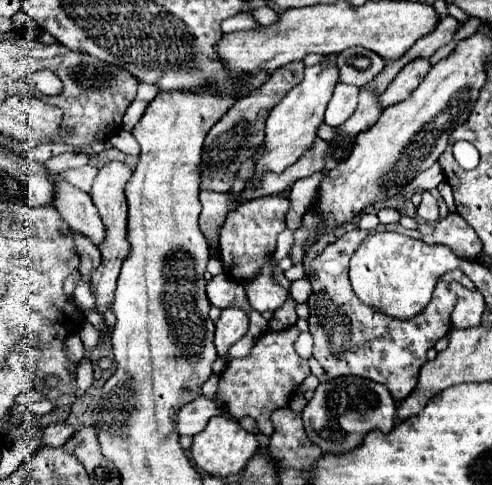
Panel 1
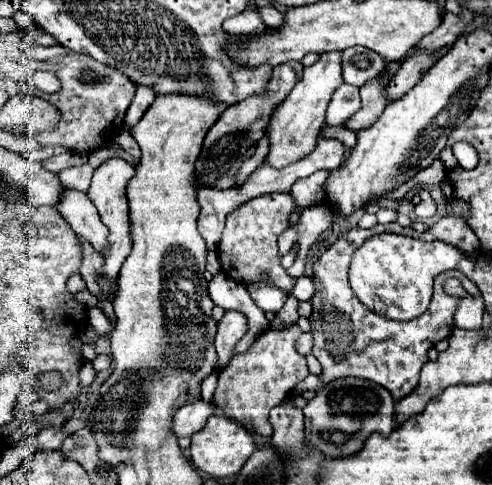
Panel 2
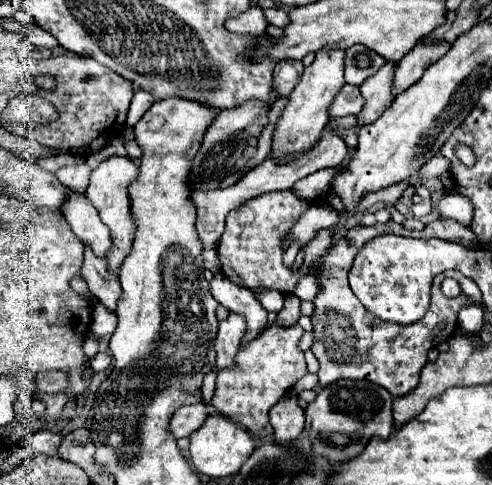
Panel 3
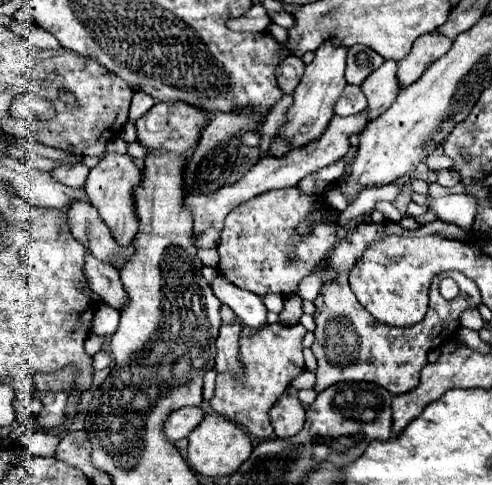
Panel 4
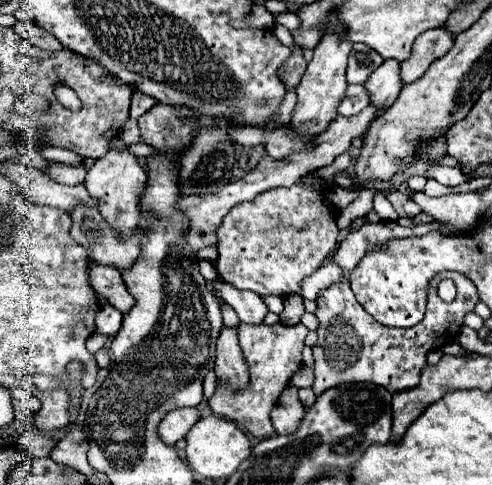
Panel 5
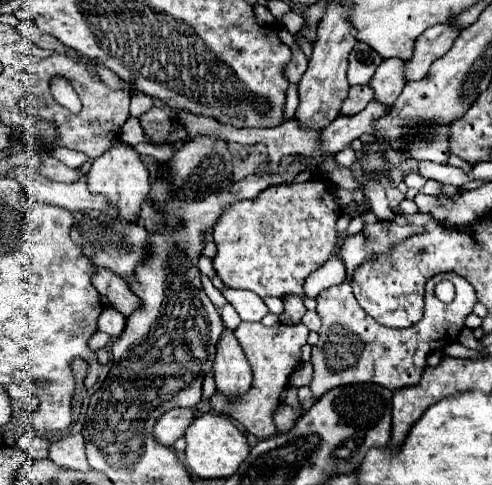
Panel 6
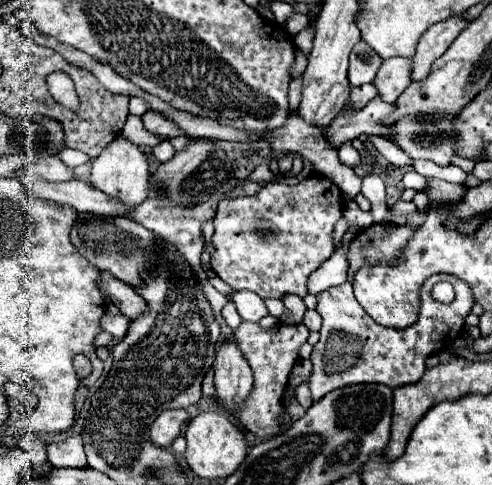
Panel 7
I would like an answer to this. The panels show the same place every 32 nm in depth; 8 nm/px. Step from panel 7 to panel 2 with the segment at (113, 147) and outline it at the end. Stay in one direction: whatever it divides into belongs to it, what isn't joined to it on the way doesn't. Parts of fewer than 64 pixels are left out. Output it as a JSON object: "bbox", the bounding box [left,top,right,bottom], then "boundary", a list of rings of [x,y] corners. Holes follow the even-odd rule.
{"bbox":[88,158,136,290],"boundary":[[[110,158],[94,170],[92,184],[88,190],[88,198],[98,208],[102,222],[110,230],[110,236],[108,236],[110,246],[104,250],[104,260],[106,260],[106,266],[102,270],[104,272],[104,276],[102,276],[102,288],[104,290],[112,288],[112,280],[116,280],[120,266],[132,248],[132,224],[130,224],[130,208],[128,208],[128,198],[126,198],[126,184],[132,180],[134,174],[136,174],[136,168],[130,162],[126,162],[122,158]]]}

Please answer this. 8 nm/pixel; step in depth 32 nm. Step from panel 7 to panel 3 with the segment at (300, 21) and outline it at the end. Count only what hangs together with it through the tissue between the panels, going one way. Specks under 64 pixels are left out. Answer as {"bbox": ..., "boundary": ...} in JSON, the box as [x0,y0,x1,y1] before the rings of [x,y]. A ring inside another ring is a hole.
{"bbox":[264,8,290,28],"boundary":[[[270,8],[270,10],[264,10],[264,16],[268,18],[270,24],[280,26],[280,28],[286,28],[286,26],[290,24],[290,18],[288,18],[288,14],[286,14],[284,10],[274,10],[274,8]]]}

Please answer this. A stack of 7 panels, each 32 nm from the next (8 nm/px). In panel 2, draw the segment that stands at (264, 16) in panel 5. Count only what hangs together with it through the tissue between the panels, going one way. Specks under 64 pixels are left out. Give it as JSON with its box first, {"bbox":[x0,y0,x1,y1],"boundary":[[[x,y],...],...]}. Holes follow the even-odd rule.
{"bbox":[224,8,266,34],"boundary":[[[246,8],[242,14],[224,20],[224,30],[228,34],[262,34],[266,24],[260,20],[258,8]]]}

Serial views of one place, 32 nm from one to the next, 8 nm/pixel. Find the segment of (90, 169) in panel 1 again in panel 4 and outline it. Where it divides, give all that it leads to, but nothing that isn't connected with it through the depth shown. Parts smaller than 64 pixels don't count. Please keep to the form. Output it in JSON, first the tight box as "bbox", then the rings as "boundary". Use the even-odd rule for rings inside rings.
{"bbox":[52,162,90,188],"boundary":[[[78,162],[78,164],[62,164],[62,166],[58,166],[58,168],[52,170],[52,176],[54,176],[58,182],[66,184],[66,186],[80,188],[80,186],[84,186],[84,182],[86,182],[88,170],[90,170],[90,168],[84,166],[82,162]]]}

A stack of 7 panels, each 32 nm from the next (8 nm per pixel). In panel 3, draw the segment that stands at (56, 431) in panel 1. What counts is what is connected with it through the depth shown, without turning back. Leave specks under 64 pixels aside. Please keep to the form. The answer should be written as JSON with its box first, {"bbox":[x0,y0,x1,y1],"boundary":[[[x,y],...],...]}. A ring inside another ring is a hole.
{"bbox":[24,430,62,454],"boundary":[[[40,430],[40,432],[26,436],[24,442],[28,446],[32,446],[34,454],[54,454],[62,442],[62,434],[54,434],[50,430]]]}

